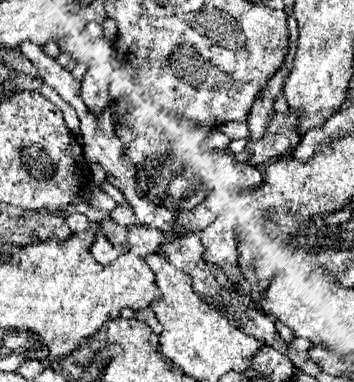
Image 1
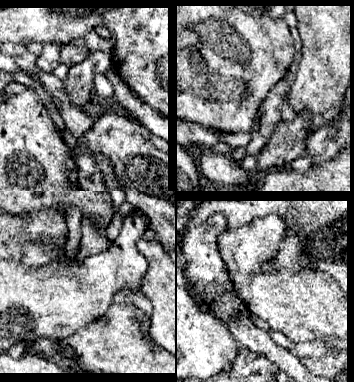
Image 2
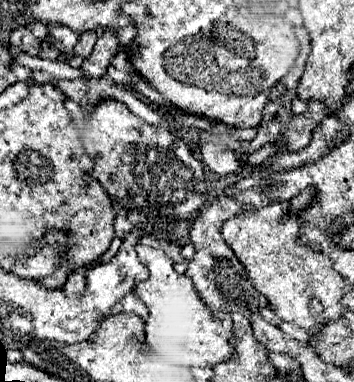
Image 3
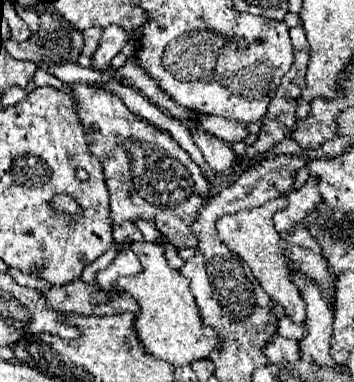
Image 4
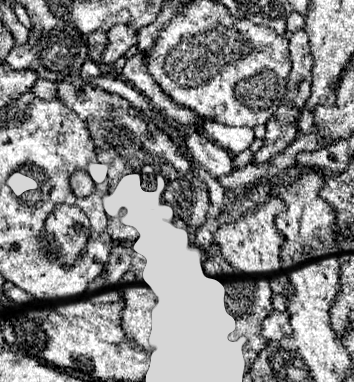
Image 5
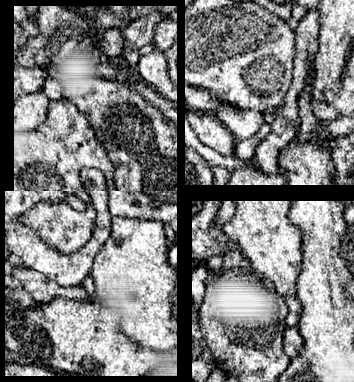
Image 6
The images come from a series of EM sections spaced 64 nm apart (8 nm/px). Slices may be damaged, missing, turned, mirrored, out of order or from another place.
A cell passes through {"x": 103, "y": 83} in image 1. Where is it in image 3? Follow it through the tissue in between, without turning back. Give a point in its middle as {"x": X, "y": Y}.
{"x": 94, "y": 67}

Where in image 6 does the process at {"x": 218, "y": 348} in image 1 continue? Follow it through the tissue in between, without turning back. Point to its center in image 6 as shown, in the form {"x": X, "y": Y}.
{"x": 133, "y": 267}

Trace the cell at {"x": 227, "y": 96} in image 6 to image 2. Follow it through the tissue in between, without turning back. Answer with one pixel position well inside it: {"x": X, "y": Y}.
{"x": 195, "y": 57}

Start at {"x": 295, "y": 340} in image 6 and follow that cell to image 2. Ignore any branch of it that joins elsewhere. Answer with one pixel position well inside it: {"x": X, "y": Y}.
{"x": 285, "y": 381}

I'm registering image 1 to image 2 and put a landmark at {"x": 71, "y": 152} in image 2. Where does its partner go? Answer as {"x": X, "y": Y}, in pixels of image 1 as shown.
{"x": 85, "y": 149}

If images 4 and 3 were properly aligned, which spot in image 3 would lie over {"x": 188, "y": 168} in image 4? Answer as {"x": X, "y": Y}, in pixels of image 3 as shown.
{"x": 188, "y": 168}

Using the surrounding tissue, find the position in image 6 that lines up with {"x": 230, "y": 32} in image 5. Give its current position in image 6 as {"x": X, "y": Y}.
{"x": 236, "y": 16}

